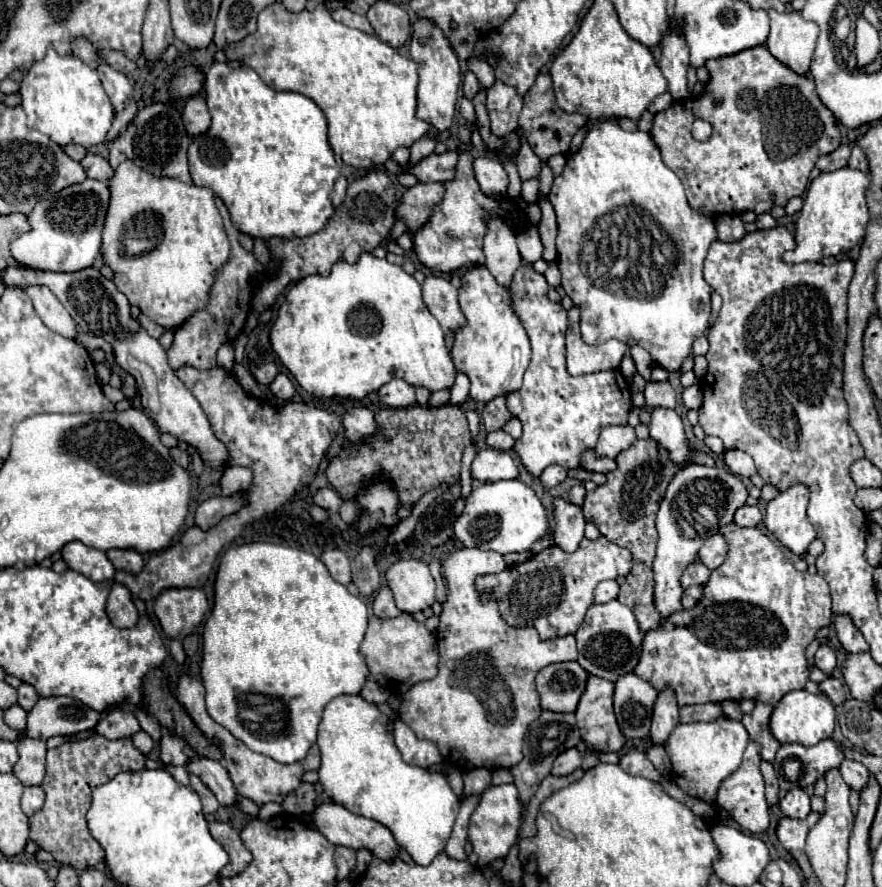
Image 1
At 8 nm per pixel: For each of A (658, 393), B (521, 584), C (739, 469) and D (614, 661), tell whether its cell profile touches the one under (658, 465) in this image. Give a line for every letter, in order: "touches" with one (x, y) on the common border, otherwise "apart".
A: apart
B: touches (621, 546)
C: apart
D: touches (632, 613)

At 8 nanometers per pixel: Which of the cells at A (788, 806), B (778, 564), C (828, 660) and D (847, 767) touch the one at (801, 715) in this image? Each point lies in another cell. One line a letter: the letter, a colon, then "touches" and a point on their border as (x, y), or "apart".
A: apart
B: touches (785, 693)
C: apart
D: apart

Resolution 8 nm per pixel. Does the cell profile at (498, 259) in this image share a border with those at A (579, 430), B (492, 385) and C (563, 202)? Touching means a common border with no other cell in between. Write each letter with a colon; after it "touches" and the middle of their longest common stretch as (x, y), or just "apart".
A: touches (514, 272)
B: touches (494, 277)
C: apart

